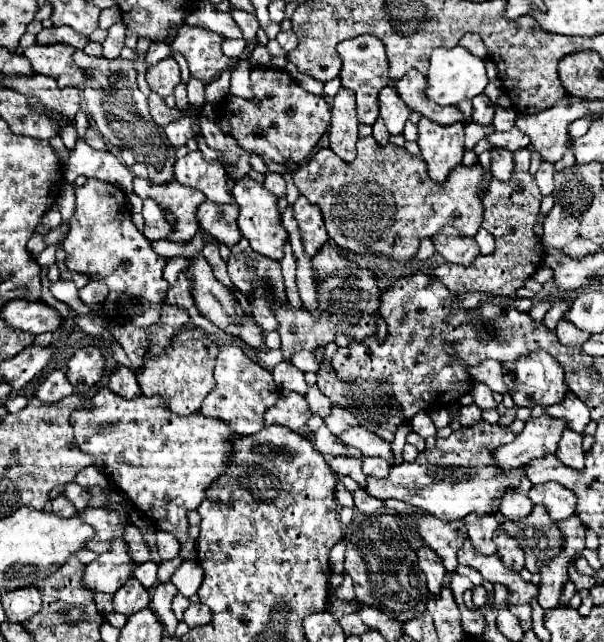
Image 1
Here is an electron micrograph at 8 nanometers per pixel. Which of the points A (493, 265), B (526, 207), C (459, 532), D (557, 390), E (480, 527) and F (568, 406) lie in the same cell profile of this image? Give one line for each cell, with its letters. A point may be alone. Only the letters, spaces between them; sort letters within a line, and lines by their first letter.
A B
C
D
E
F

